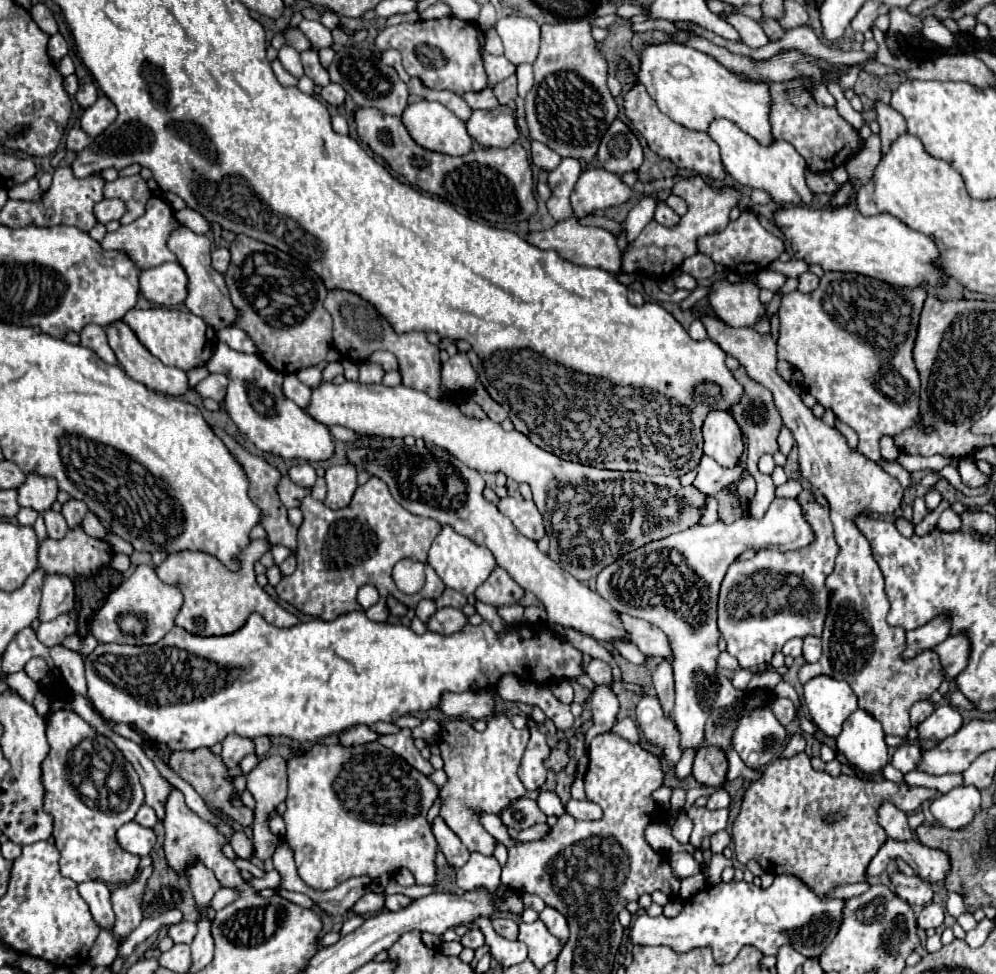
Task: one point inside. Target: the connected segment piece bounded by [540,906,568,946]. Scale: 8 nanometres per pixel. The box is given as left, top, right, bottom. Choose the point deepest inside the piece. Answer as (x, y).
(555, 922)

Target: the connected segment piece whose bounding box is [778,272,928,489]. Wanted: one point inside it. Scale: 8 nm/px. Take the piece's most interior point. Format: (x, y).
(852, 337)

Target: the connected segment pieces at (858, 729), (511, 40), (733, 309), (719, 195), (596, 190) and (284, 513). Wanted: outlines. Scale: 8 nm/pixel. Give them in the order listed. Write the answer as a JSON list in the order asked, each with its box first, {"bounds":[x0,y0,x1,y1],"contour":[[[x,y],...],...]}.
[{"bounds":[836,708,888,774],"contour":[[[862,708],[854,710],[842,724],[836,748],[854,766],[870,774],[880,774],[880,768],[888,764],[888,746],[884,742],[882,724]]]},{"bounds":[496,16,540,64],"contour":[[[506,16],[496,22],[496,32],[504,44],[504,56],[512,64],[532,64],[538,56],[540,26],[536,20],[526,16]]]},{"bounds":[710,280,768,326],"contour":[[[718,280],[712,284],[710,304],[714,314],[728,326],[754,326],[758,320],[768,318],[766,306],[760,302],[758,292],[758,286],[752,282],[728,284],[726,280]]]},{"bounds":[622,174,742,280],"contour":[[[700,174],[690,176],[690,178],[682,178],[680,182],[676,182],[672,188],[672,194],[676,194],[686,201],[688,212],[682,216],[680,224],[674,228],[660,226],[654,219],[648,222],[638,238],[632,244],[628,244],[626,254],[622,254],[622,272],[626,272],[626,274],[644,272],[644,274],[652,276],[654,280],[670,276],[670,272],[674,268],[678,268],[688,256],[698,252],[696,250],[698,236],[712,234],[712,232],[724,230],[728,226],[730,210],[734,206],[738,206],[740,198],[742,198],[742,194],[734,186],[716,188],[716,186],[708,184]]]},{"bounds":[570,168,632,218],"contour":[[[586,168],[570,194],[576,218],[584,218],[608,206],[626,204],[630,198],[632,188],[622,182],[622,176],[604,168]]]},{"bounds":[214,428,298,550],"contour":[[[214,428],[214,432],[226,442],[226,446],[230,448],[230,452],[236,456],[236,460],[242,464],[242,468],[244,468],[244,472],[246,472],[246,476],[248,476],[248,480],[250,480],[250,490],[248,490],[248,494],[250,494],[250,498],[252,498],[252,502],[262,510],[262,526],[264,526],[264,530],[268,532],[268,540],[272,542],[272,544],[282,544],[282,546],[286,546],[286,548],[294,548],[296,550],[296,534],[298,534],[298,528],[296,526],[292,526],[290,524],[290,520],[288,520],[288,510],[284,508],[284,504],[280,502],[280,498],[278,498],[278,484],[280,484],[280,480],[282,480],[282,474],[278,472],[278,468],[276,466],[272,466],[272,464],[268,464],[264,458],[260,458],[260,456],[254,456],[254,454],[250,454],[248,450],[244,450],[240,444],[236,444],[226,432],[222,432],[220,428]]]}]

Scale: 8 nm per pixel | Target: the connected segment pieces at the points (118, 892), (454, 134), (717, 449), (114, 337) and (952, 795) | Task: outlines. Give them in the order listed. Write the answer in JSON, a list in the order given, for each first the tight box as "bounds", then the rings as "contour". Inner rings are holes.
[{"bounds":[112,872,150,940],"contour":[[[140,872],[138,878],[134,878],[128,884],[120,884],[112,892],[112,908],[116,914],[112,934],[120,940],[126,938],[142,922],[142,896],[146,892],[148,878],[150,874]]]},{"bounds":[402,100,474,156],"contour":[[[420,100],[416,104],[410,104],[402,114],[402,122],[408,128],[410,136],[426,150],[434,150],[434,152],[442,152],[442,154],[450,154],[450,156],[462,156],[472,150],[474,140],[470,138],[470,134],[466,130],[466,122],[460,120],[454,112],[450,112],[440,102]]]},{"bounds":[702,410,742,466],"contour":[[[712,410],[702,426],[704,454],[722,466],[734,466],[742,456],[742,432],[726,410]]]},{"bounds":[106,320,188,396],"contour":[[[116,320],[112,324],[106,326],[106,336],[108,336],[108,344],[110,348],[114,350],[116,358],[118,358],[118,364],[126,370],[126,374],[144,384],[146,388],[154,390],[154,392],[162,392],[162,394],[168,394],[168,396],[180,396],[188,390],[188,380],[186,380],[186,372],[180,370],[180,368],[170,368],[170,366],[164,366],[158,358],[154,358],[142,344],[140,340],[136,338],[136,334],[132,332],[132,328],[122,322],[122,320]]]},{"bounds":[930,786,980,830],"contour":[[[958,786],[936,798],[930,806],[934,818],[950,830],[958,830],[972,822],[980,806],[980,792],[974,786]]]}]

